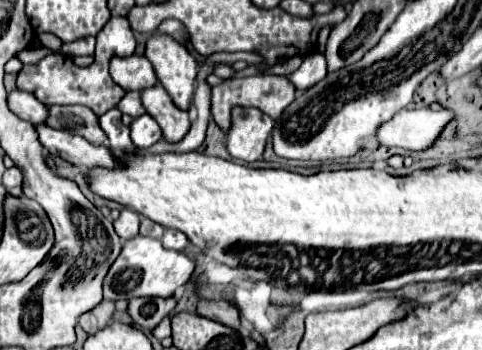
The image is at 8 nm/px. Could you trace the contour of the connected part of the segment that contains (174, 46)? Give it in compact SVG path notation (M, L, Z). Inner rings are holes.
M155 32L147 40L147 60L153 64L157 80L167 90L179 110L189 110L193 104L197 60L175 38Z

